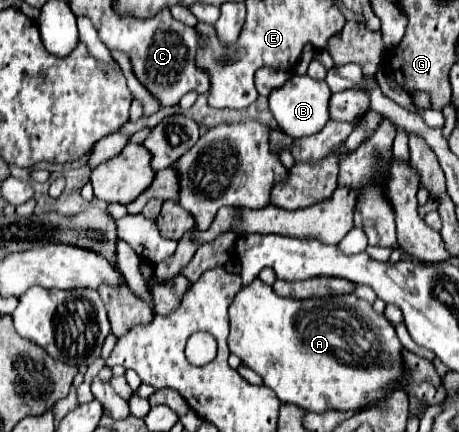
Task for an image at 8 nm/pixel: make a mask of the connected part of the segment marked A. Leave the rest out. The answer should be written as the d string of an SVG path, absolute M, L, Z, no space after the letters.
M257 278L235 296L229 318L231 332L227 344L231 354L239 356L245 366L255 370L283 404L295 404L311 412L361 412L379 406L395 390L407 386L403 346L395 334L395 326L383 314L375 314L373 306L355 294L291 300L277 296L271 286Z

